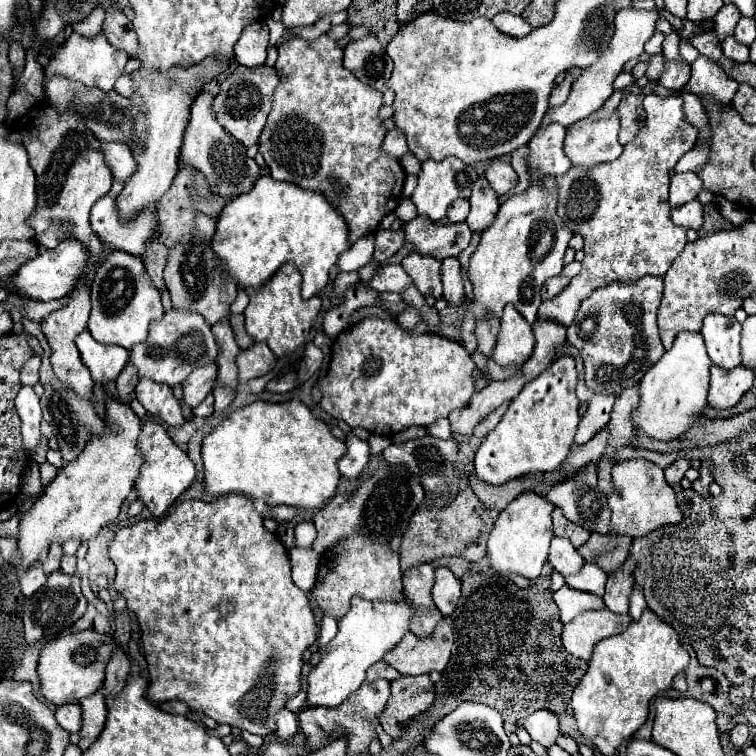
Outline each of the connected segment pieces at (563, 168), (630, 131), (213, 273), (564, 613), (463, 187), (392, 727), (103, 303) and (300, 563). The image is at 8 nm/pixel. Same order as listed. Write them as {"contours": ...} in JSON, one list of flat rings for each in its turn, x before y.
{"contours":[[[550,123,530,139,530,155,526,159,526,165,536,167,540,179,546,175,564,175,572,167,562,151,564,135,566,129,560,123]],[[626,93,620,101,620,105,616,107,616,113,620,117,620,143,626,145,630,143,640,127,644,125,644,119,646,119,646,113,644,113,644,107,642,107,642,99,644,95,636,95,636,93]],[[204,213,196,215,196,231,172,251,168,257,168,267,164,269,164,279,168,291,172,295,172,305,176,311,190,311,202,315,210,325,222,321,230,315,230,305,236,299,238,285,220,273,218,259,212,251,212,235,216,229,216,221]],[[562,585,554,593,554,601,556,601,558,609,560,609,562,623,570,623,578,613,602,607,602,599,598,595,592,595,592,593,586,593,586,591,578,591,578,589,572,589,568,585]],[[446,157,442,161,432,161,432,159,426,159,422,163,422,171,418,173,418,185,412,193,412,203,416,205,418,213,420,215,426,215,428,219,432,221,440,221,446,217,446,209,452,201,460,199,460,197,470,197,470,191,472,191,472,183,478,179,476,171,472,171,466,163,462,163,460,159,456,157]],[[428,675,400,677,392,681,392,695,382,713,382,727,392,735,400,735,400,727,416,715,428,711,434,703,434,683]],[[112,251,110,257,96,269,90,287,92,311,88,319,88,331,98,343,112,343,130,349,148,337,148,325,164,315,160,293,150,285,142,259,124,251]],[[292,547,288,553,292,565,292,581,302,591,310,591,318,577,320,555,314,549,300,549,300,547]]]}

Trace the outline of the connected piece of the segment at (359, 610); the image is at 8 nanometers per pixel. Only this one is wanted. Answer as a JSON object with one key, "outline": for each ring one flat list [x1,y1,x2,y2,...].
{"outline":[[352,597,350,611,338,619,336,637,320,651,322,659,308,675,308,697,306,707,312,705,340,705,348,699,354,689,358,689,366,677,372,663,380,661,386,651,390,651,410,629,410,619,414,615,412,603,400,601,366,601]]}

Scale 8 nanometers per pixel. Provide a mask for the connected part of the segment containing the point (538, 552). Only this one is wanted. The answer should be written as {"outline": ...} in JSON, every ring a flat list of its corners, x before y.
{"outline":[[526,491,514,497,508,507,498,515,494,529,488,535,488,555,492,559,492,569,496,573,518,573,526,579,540,577,540,569,546,563,550,539,552,539,552,513,554,505,546,497]]}

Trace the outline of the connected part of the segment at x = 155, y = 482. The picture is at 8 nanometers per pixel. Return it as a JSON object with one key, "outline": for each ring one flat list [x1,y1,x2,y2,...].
{"outline":[[146,421,142,425,142,431,138,435,138,451,142,453,142,467,140,475,136,479,136,491,138,497,144,501,144,505,150,509,154,517,162,517,166,509,192,485,196,477,196,469,192,459,168,437,166,429,160,423]]}

